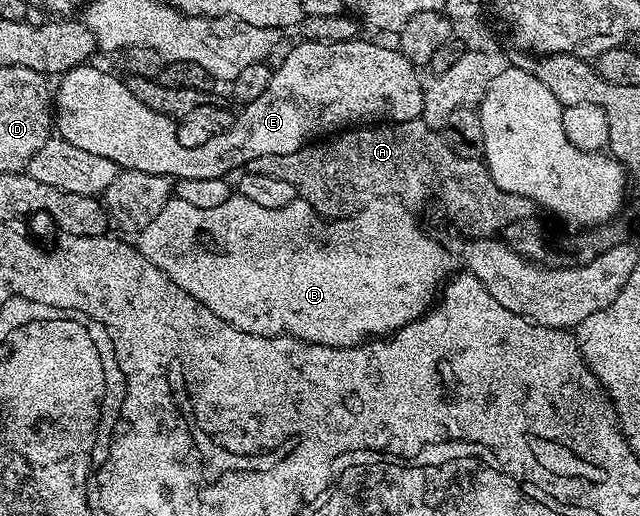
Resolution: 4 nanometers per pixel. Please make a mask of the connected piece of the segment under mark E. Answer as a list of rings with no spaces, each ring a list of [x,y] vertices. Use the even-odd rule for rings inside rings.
[[[364,39],[333,44],[313,40],[297,43],[286,60],[274,68],[266,91],[254,98],[254,102],[243,105],[240,113],[235,113],[232,125],[224,128],[222,134],[214,134],[214,138],[202,146],[182,146],[176,133],[177,121],[171,116],[146,110],[146,106],[142,106],[142,102],[130,94],[127,83],[119,75],[111,76],[95,68],[92,62],[80,64],[59,77],[60,89],[54,92],[54,124],[59,139],[71,142],[73,146],[79,146],[90,154],[110,158],[110,162],[122,170],[142,170],[146,174],[158,174],[178,181],[227,177],[228,172],[235,168],[243,169],[254,162],[254,158],[266,158],[266,154],[294,154],[307,144],[353,126],[372,126],[377,122],[397,124],[421,119],[424,114],[425,85],[420,84],[416,77],[417,65],[410,63],[395,47],[383,48],[380,44],[371,44]]]

